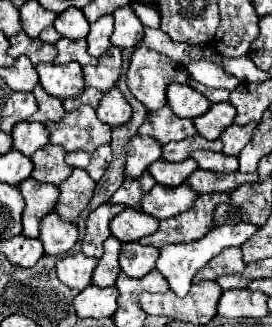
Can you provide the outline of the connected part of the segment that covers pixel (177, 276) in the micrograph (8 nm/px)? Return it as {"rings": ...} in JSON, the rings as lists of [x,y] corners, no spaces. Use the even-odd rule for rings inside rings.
{"rings":[[[235,224],[235,226],[215,226],[211,228],[201,240],[195,240],[195,242],[189,242],[189,244],[169,244],[165,248],[161,248],[161,254],[157,258],[157,270],[167,278],[171,290],[177,294],[177,296],[185,296],[191,288],[191,280],[193,276],[197,274],[199,268],[203,268],[211,258],[215,258],[223,248],[229,248],[229,246],[235,246],[239,248],[247,238],[251,238],[255,234],[255,226],[253,224]]]}

